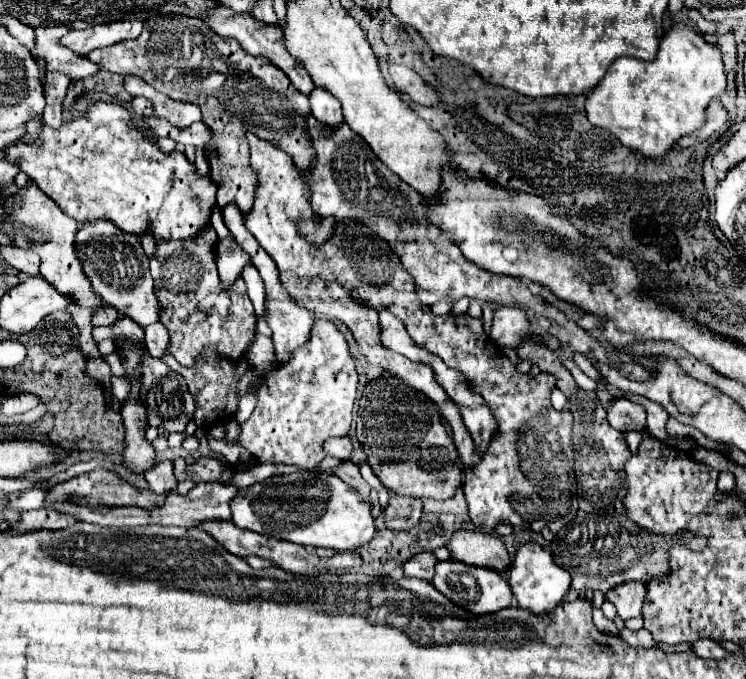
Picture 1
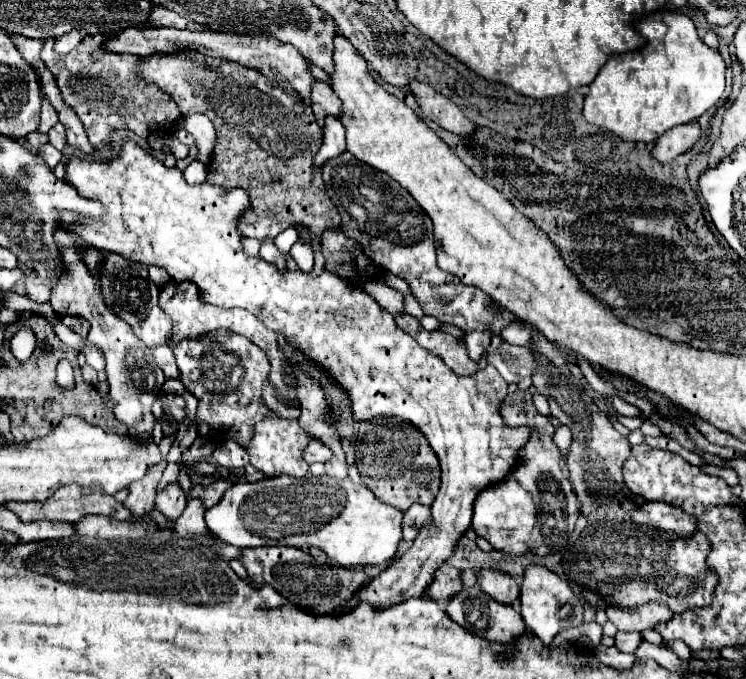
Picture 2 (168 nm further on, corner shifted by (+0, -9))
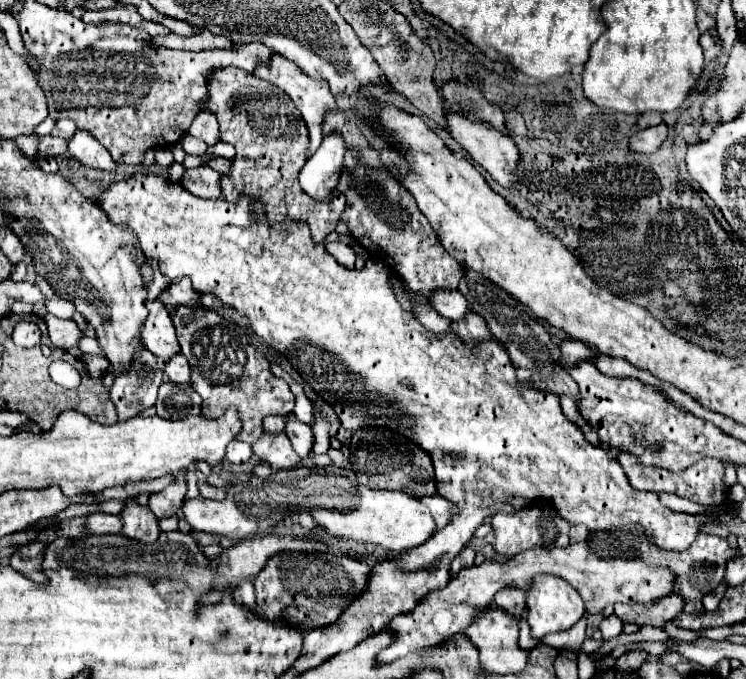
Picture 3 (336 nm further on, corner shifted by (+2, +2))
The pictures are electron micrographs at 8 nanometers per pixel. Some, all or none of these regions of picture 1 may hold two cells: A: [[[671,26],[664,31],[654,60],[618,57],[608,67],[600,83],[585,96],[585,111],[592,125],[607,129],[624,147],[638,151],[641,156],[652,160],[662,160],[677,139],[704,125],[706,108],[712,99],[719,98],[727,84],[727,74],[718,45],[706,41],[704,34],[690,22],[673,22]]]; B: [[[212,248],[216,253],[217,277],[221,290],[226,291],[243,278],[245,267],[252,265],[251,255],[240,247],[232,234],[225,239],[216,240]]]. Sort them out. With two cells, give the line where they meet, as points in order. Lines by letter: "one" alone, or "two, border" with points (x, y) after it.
A: one
B: one

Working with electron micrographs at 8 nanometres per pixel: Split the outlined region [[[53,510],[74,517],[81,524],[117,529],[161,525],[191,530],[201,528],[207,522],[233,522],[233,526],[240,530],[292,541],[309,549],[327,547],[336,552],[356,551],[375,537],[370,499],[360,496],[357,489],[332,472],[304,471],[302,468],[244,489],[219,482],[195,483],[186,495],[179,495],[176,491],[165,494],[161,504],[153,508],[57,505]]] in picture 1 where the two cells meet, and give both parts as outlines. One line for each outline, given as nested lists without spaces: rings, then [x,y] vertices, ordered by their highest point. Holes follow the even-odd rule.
[[[297,468],[293,473],[239,488],[229,503],[229,510],[233,526],[240,530],[292,541],[309,549],[327,547],[336,552],[351,552],[375,537],[371,500],[360,496],[357,489],[332,472]]]
[[[219,482],[195,483],[194,488],[190,489],[186,495],[179,495],[176,491],[165,494],[165,499],[161,504],[153,508],[57,505],[53,506],[53,510],[74,517],[81,524],[94,524],[100,527],[127,529],[127,527],[161,525],[166,527],[180,526],[191,530],[201,528],[207,522],[231,522],[229,503],[238,491],[239,488]]]

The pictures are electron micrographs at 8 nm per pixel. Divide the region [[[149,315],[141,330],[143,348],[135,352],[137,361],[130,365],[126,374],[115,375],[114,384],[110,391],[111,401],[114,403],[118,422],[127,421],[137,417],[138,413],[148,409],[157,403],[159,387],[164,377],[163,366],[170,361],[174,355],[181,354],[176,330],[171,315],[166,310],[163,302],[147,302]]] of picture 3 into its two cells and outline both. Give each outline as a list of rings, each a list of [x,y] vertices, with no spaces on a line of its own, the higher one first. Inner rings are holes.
[[[147,302],[149,315],[141,330],[143,348],[159,359],[163,367],[174,355],[181,354],[176,330],[171,315],[163,302]]]
[[[148,349],[135,352],[137,361],[130,365],[126,374],[115,375],[110,391],[118,422],[137,417],[138,413],[157,403],[159,387],[164,377],[159,359]]]

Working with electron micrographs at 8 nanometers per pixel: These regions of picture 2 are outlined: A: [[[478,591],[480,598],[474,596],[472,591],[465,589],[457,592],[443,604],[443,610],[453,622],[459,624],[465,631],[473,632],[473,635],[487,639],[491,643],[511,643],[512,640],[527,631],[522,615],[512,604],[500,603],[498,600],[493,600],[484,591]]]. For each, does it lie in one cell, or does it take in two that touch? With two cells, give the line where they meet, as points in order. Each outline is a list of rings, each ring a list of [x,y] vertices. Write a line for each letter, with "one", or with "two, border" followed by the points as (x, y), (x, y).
A: one

